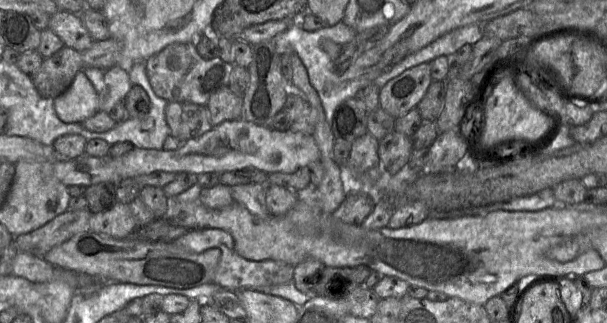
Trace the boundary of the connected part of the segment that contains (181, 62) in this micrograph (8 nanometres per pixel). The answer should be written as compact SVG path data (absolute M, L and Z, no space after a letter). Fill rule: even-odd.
M172 43L159 53L149 57L145 62L146 73L155 94L168 102L195 103L206 105L210 96L223 86L229 86L234 64L224 62L220 57L202 58L195 48L195 43Z

